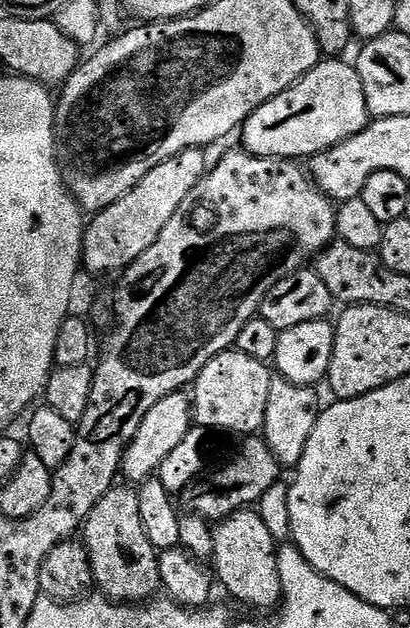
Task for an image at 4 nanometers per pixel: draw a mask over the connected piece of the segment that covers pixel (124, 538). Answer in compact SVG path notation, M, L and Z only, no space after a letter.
M112 487L93 507L83 524L81 543L87 548L91 575L102 596L116 603L142 603L160 592L159 558L141 523L138 492L119 488Z

